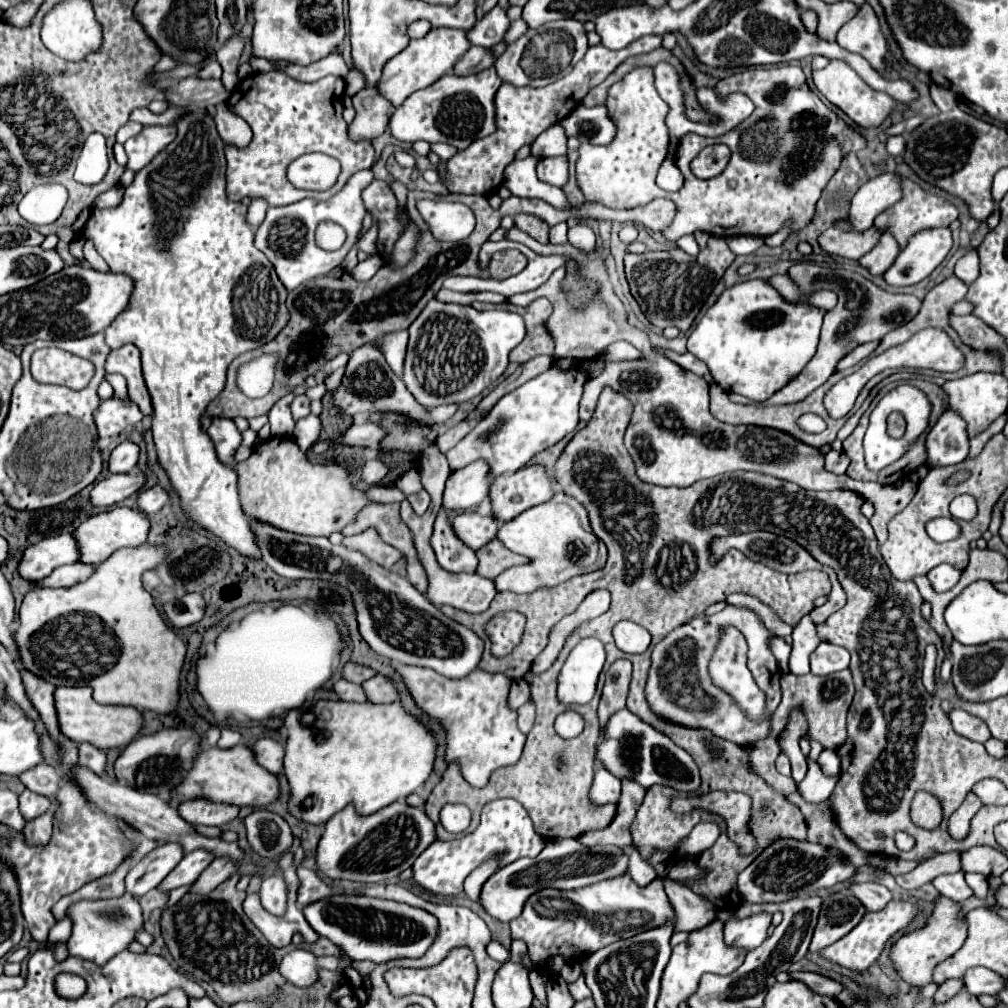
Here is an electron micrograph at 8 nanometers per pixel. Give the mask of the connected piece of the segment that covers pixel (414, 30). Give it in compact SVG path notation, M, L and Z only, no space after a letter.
M417 20L417 22L413 22L413 24L409 26L407 34L409 34L411 40L415 40L415 38L423 38L429 30L431 30L431 24L429 24L429 22L425 22L425 20Z

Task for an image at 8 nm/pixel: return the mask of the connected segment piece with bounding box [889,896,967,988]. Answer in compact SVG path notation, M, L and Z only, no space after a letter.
M937 896L935 898L935 908L931 912L931 916L927 918L925 926L913 928L909 932L905 932L891 948L891 964L897 970L897 974L913 988L923 988L929 982L933 982L933 970L939 962L943 962L945 958L953 956L967 940L967 930L965 930L965 918L959 916L961 912L961 904L953 902L951 898L945 896Z

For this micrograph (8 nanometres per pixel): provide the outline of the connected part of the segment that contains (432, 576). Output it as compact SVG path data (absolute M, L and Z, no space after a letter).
M404 500L400 504L400 516L403 522L411 528L413 532L413 538L415 538L415 548L419 552L419 560L423 562L425 570L427 570L427 576L429 576L429 588L427 588L427 598L437 604L437 606L443 606L443 604L449 604L453 608L459 608L459 610L465 610L465 612L471 612L471 614L477 614L477 612L485 612L493 600L493 596L497 594L495 586L493 586L493 580L489 578L481 578L477 572L473 574L453 574L453 572L447 572L443 570L437 560L435 560L435 554L429 546L429 536L433 532L433 522L435 522L435 514L437 514L439 508L435 506L429 506L429 510L423 514L423 516L415 516L415 513L410 507L408 500Z

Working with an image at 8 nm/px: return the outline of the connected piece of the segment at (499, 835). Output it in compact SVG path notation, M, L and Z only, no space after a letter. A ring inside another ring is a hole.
M493 800L483 806L481 824L473 834L467 834L463 838L443 842L433 842L421 858L413 864L413 878L417 884L421 884L425 890L433 894L443 896L457 896L463 892L465 878L483 862L497 860L499 868L507 866L509 862L515 862L523 856L537 856L545 848L545 840L535 832L533 822L527 814L527 810L513 800Z

